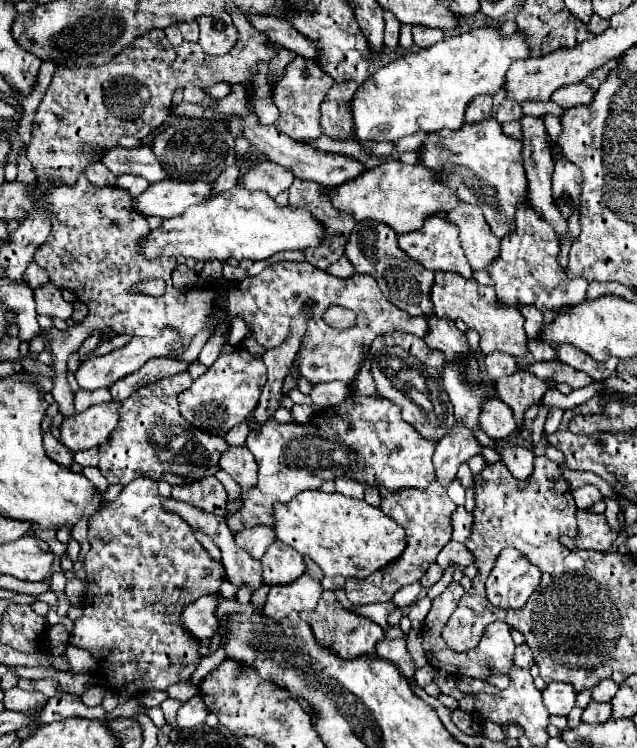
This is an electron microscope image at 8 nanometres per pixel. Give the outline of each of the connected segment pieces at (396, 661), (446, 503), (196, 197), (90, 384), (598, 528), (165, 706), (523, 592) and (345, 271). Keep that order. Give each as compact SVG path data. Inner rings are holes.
M383 639L377 643L377 655L381 659L391 661L393 665L399 667L399 671L409 679L413 671L413 661L409 657L409 651L405 647L405 639Z
M433 481L425 491L403 489L403 491L387 491L379 487L381 493L381 509L389 517L393 517L401 527L407 531L407 547L399 559L391 561L391 565L371 573L367 579L347 579L345 593L353 605L367 605L367 603L387 603L393 595L405 587L417 583L431 563L435 563L439 551L451 539L451 515L455 511L455 503L445 495L445 489Z
M163 179L153 183L143 195L137 197L135 209L143 215L157 215L161 219L177 217L191 205L201 205L213 197L213 185L205 181L173 181Z
M163 329L163 335L157 337L157 339L149 339L149 337L131 337L131 341L121 347L121 349L115 349L107 355L99 355L99 357L91 357L87 361L81 363L81 367L77 369L75 373L75 379L79 383L79 387L83 391L95 391L99 387L111 387L115 381L119 381L121 377L129 375L129 373L135 373L137 369L141 369L145 365L145 361L153 359L153 357L163 357L163 355L169 355L171 351L171 345L173 341L177 339L177 333L173 329Z
M577 511L577 525L579 525L579 535L571 539L575 543L575 549L607 551L619 537L619 533L609 527L605 515Z
M165 699L163 703L161 703L161 709L163 709L163 713L165 713L165 719L167 719L167 723L171 723L173 725L173 729L179 729L177 727L177 723L175 723L175 713L177 713L177 709L181 707L181 701L177 701L177 699Z
M503 549L487 579L487 599L503 609L519 609L537 589L539 569L515 549Z
M343 255L339 261L335 261L329 269L327 269L331 275L335 275L335 277L341 277L341 279L345 279L345 277L349 277L349 275L353 275L355 273L355 269L351 267L351 261Z

